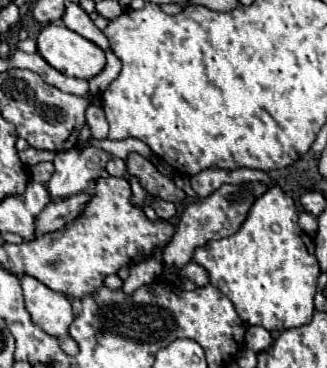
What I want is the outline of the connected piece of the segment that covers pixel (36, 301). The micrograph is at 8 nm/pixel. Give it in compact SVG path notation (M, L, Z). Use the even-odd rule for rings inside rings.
M22 277L24 303L32 321L50 337L68 335L68 327L74 321L70 299L64 293L48 289L34 277Z

